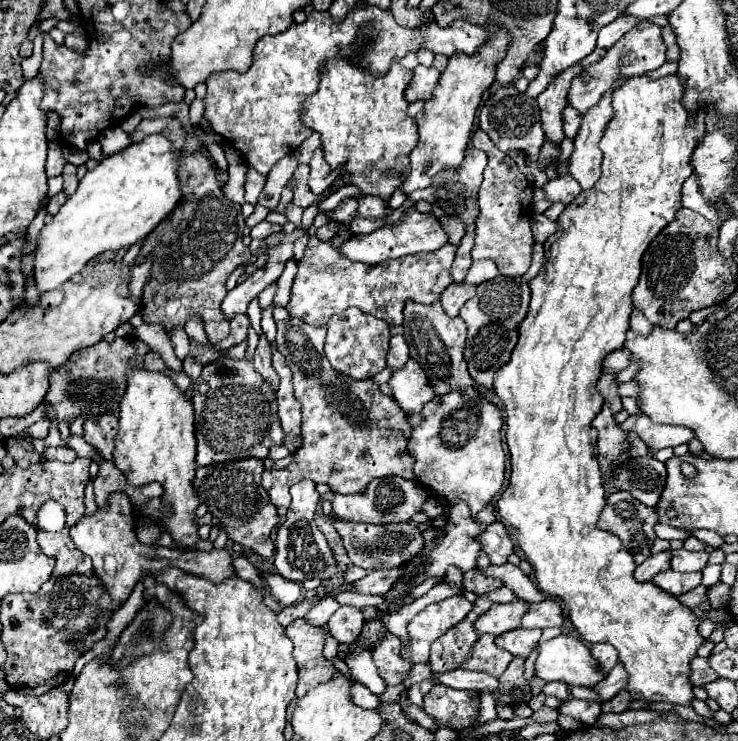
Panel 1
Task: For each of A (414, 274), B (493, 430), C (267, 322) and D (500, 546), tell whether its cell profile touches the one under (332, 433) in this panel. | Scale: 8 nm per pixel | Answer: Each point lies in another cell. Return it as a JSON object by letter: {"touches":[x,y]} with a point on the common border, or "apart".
{"A":{"touches":[307,322]},"B":{"touches":[408,443]},"C":{"touches":[275,332]},"D":"apart"}

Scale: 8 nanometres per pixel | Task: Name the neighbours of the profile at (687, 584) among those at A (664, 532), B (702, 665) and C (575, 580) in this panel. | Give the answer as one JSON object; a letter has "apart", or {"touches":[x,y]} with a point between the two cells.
{"A":"apart","B":"apart","C":{"touches":[663,590]}}

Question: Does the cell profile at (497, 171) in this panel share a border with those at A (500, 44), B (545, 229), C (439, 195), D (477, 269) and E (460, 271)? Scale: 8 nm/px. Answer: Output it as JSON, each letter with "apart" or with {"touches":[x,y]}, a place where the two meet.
{"A":{"touches":[471,137]},"B":{"touches":[531,229]},"C":{"touches":[482,176]},"D":{"touches":[492,260]},"E":{"touches":[473,241]}}

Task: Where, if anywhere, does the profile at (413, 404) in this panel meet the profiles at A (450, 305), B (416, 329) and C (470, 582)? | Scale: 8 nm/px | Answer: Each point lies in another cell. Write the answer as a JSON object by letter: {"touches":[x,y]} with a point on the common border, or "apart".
{"A":"apart","B":{"touches":[424,374]},"C":"apart"}

